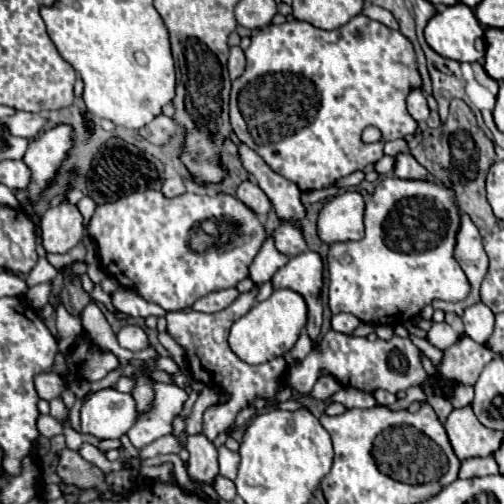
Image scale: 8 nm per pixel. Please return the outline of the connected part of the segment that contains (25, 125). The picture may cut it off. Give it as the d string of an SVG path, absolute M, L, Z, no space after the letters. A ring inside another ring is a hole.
M17 112L15 116L7 118L7 126L11 134L23 136L23 138L35 138L41 128L47 124L47 118L41 114L31 114L31 112Z

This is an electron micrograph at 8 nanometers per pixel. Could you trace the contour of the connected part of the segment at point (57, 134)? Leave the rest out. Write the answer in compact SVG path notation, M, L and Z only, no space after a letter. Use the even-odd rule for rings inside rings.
M57 126L53 130L45 130L41 132L39 138L31 140L29 150L23 160L31 168L33 180L29 188L15 190L15 196L21 204L35 200L47 188L47 182L53 180L69 148L71 148L71 128L69 126Z

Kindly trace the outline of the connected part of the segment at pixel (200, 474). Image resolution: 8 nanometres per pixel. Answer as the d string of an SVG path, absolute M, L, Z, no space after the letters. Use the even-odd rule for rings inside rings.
M193 434L187 438L187 450L189 450L189 476L199 482L211 484L213 478L219 474L217 466L217 448L205 434Z

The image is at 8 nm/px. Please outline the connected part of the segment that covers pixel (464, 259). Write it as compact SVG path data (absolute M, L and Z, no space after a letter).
M461 212L459 220L461 220L461 224L459 224L459 234L455 236L455 260L465 270L465 274L469 278L471 294L457 304L433 302L431 306L437 310L443 310L443 312L455 312L457 316L463 316L463 310L467 306L481 302L479 286L481 286L483 276L487 274L487 254L481 244L481 234L479 234L477 226L471 222L471 218L465 212Z

